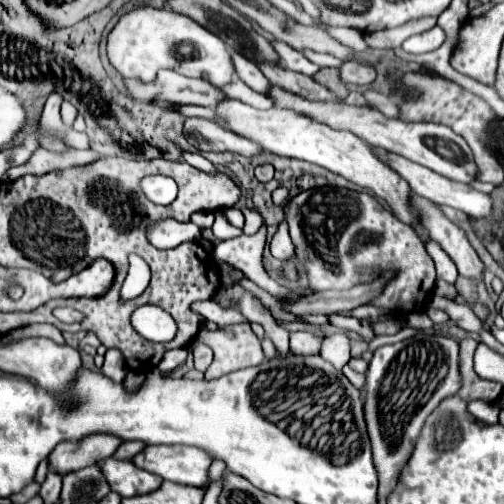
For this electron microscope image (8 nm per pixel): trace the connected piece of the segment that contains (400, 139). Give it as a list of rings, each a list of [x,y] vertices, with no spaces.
[[[270,85],[264,93],[274,107],[278,109],[292,109],[298,113],[304,113],[306,117],[314,117],[314,121],[322,121],[330,125],[332,129],[344,129],[360,137],[372,147],[382,147],[388,151],[394,151],[410,161],[416,161],[436,173],[442,173],[444,177],[460,183],[470,183],[476,177],[476,165],[474,157],[470,153],[470,147],[462,137],[458,137],[450,127],[442,123],[432,121],[402,121],[402,119],[390,119],[382,115],[378,109],[372,107],[350,107],[344,101],[310,101],[296,93],[290,93],[278,85]]]

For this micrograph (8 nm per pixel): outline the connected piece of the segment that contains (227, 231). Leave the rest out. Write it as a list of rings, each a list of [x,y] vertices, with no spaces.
[[[214,211],[214,217],[216,219],[214,219],[214,225],[212,225],[212,231],[214,231],[214,235],[218,239],[232,239],[232,237],[242,235],[242,229],[236,229],[234,225],[230,225],[228,219],[226,219],[226,215],[222,211]]]

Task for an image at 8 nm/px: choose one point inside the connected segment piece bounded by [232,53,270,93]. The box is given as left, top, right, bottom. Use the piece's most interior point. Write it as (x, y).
(245, 69)

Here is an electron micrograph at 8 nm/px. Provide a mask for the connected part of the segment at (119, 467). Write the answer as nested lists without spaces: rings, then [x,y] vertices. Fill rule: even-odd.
[[[102,459],[98,463],[112,487],[112,491],[120,493],[122,497],[146,495],[156,491],[162,485],[158,475],[152,475],[144,469],[138,469],[132,461],[118,461],[118,459]]]

